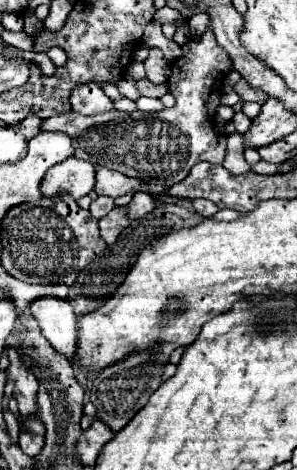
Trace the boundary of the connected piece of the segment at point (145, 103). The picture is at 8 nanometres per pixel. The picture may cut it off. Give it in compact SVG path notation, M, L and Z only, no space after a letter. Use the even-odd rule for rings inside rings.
M140 96L140 98L136 100L136 106L138 106L138 110L142 110L142 112L158 112L158 110L164 108L164 106L160 104L160 100L156 100L156 98L144 98L144 96Z

